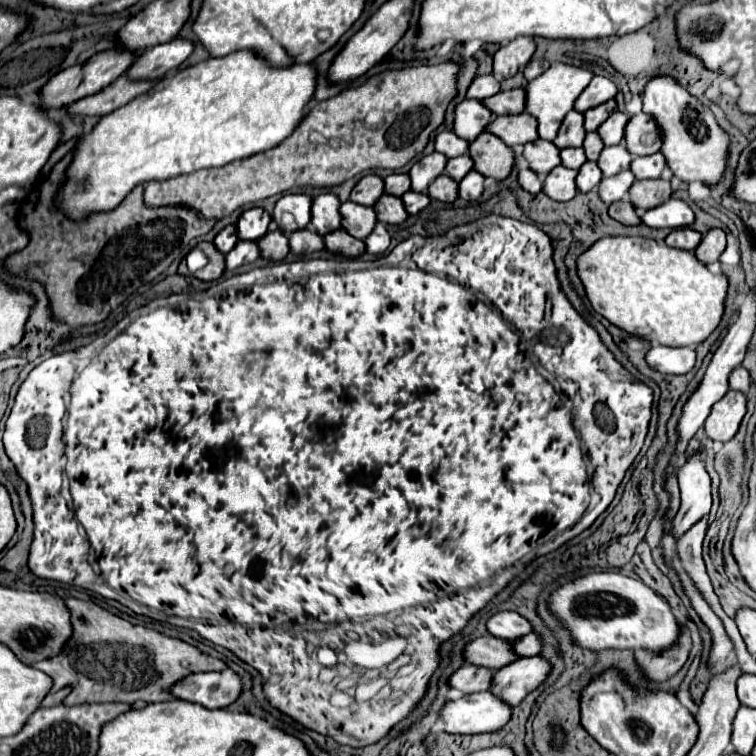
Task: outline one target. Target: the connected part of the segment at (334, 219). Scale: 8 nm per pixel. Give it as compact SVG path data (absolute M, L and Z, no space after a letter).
M332 192L320 194L312 202L312 228L326 236L338 228L342 228L342 214L338 214L338 206L342 206L340 198Z

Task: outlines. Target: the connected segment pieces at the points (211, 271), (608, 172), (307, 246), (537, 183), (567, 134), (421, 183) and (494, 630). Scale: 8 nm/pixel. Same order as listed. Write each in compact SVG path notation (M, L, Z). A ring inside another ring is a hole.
M200 242L196 248L200 248L206 256L208 256L208 264L204 266L204 268L200 268L200 270L196 270L194 272L194 276L196 278L200 278L200 280L218 280L224 272L226 272L226 260L224 260L224 254L212 244L212 242Z
M624 144L604 148L600 158L598 158L598 166L600 166L604 176L614 176L622 170L628 170L630 162L632 162L632 156L630 156L630 152L626 150Z
M294 230L294 234L288 234L290 250L294 254L312 254L316 250L324 248L324 238L318 238L314 230Z
M520 170L518 172L518 182L526 192L542 192L542 180L532 172L532 170Z
M570 110L570 114L566 114L562 126L560 126L560 132L554 140L554 144L558 148L568 148L568 146L582 146L584 142L584 114L582 112L576 112L576 110Z
M432 152L430 156L422 156L412 166L412 170L408 172L410 180L412 180L412 190L414 192L426 192L428 186L430 186L430 182L434 182L434 178L438 178L440 174L444 174L446 162L448 162L446 156L438 154L438 152Z
M498 612L488 620L488 632L502 640L516 640L532 630L534 626L518 612Z

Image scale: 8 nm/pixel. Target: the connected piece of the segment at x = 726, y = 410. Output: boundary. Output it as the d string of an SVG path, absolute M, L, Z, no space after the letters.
M728 390L728 394L712 406L712 412L706 420L706 434L710 440L728 442L736 432L746 414L746 396L736 390Z

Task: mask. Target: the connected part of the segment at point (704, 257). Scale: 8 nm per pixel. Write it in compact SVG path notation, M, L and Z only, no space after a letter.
M712 228L696 248L696 256L704 264L712 264L720 258L726 248L726 232L722 228Z

